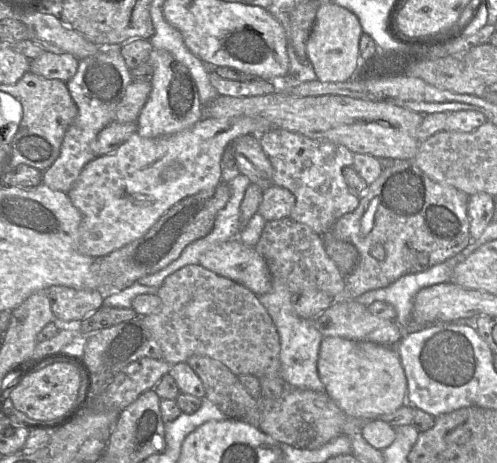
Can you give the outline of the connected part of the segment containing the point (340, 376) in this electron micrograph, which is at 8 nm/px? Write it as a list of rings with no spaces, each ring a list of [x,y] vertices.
[[[338,336],[323,337],[317,367],[326,393],[348,416],[374,420],[396,411],[407,402],[407,379],[395,346]]]

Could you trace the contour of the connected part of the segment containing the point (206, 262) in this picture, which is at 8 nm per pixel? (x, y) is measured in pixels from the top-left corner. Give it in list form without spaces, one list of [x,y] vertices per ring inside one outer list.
[[[238,238],[203,253],[199,265],[245,286],[256,295],[265,294],[272,287],[265,259],[254,247],[244,245]]]

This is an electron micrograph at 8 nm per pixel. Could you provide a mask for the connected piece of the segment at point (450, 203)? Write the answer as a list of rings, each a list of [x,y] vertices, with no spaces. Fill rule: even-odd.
[[[395,160],[391,167],[383,169],[360,197],[358,207],[340,217],[330,228],[333,237],[351,242],[361,257],[358,268],[344,277],[345,287],[336,301],[354,301],[370,290],[387,287],[404,275],[425,271],[460,253],[472,242],[468,199],[466,193],[431,180],[413,160]]]

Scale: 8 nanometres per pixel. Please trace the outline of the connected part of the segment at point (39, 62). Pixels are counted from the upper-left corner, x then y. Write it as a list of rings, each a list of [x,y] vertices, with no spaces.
[[[44,51],[30,60],[29,71],[46,79],[56,79],[67,83],[77,72],[79,60],[73,55],[54,54]]]

